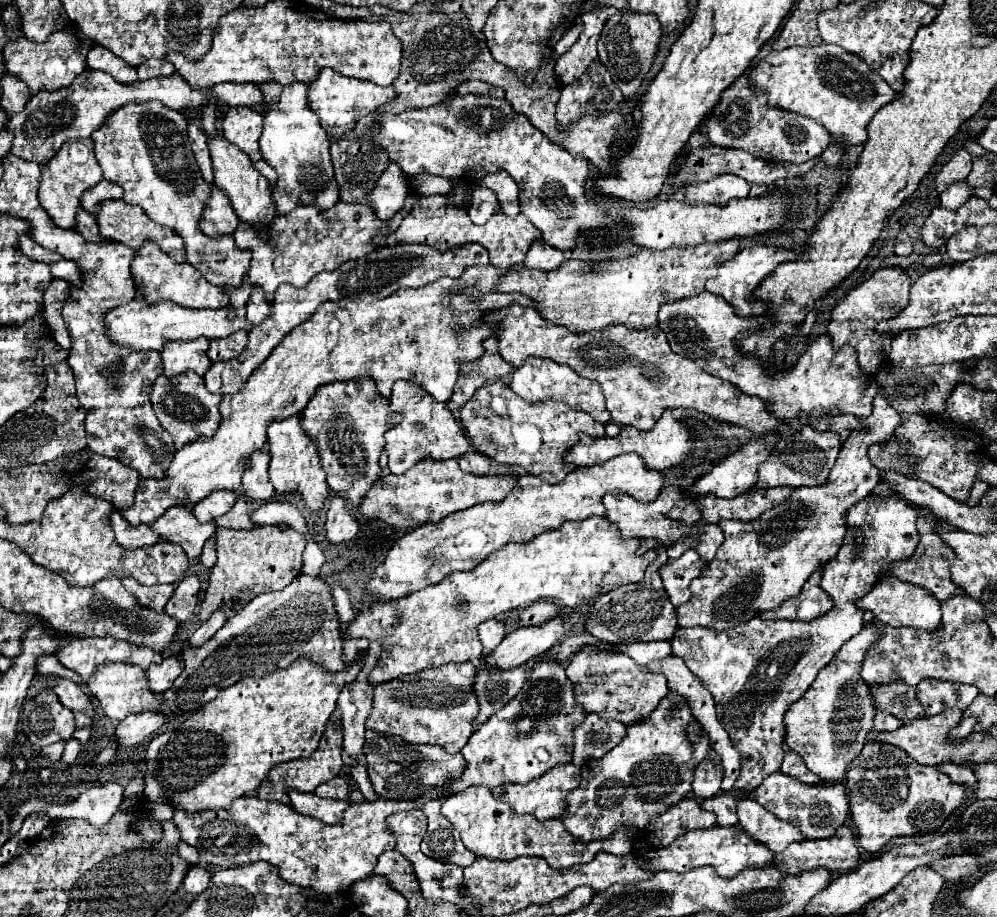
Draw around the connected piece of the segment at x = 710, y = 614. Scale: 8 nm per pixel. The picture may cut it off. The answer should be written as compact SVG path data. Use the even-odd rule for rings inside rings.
M876 395L872 415L862 421L870 429L850 433L824 485L794 489L788 501L764 511L754 523L728 519L718 523L724 533L724 543L702 577L692 581L690 601L676 607L680 627L726 631L728 627L748 623L758 613L776 609L786 599L796 597L808 577L838 555L846 535L846 511L858 499L868 497L880 483L878 469L870 463L866 451L870 445L892 437L892 431L900 425L900 415L882 395Z

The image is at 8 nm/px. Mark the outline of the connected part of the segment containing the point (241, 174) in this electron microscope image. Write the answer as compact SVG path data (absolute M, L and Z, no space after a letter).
M220 135L208 139L208 149L210 149L210 157L212 157L214 183L216 183L216 187L220 187L230 197L232 207L234 207L236 215L240 217L240 221L246 221L246 223L252 223L258 227L270 225L272 219L276 217L276 207L272 203L272 191L270 191L266 177L262 177L252 167L252 161L248 159L246 153L236 149L232 143L222 139Z

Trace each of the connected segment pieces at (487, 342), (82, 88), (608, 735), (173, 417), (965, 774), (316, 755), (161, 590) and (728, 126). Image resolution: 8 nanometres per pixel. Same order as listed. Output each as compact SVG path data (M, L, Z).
M494 337L484 339L484 355L480 359L474 359L472 363L464 363L460 367L460 379L456 381L456 391L452 395L454 405L464 405L478 387L482 387L486 381L492 379L504 379L512 375L514 367L508 365L500 353L498 353L498 343Z
M86 71L70 87L64 87L64 89L52 91L52 93L42 91L42 93L34 95L20 113L10 117L8 131L14 135L10 153L18 155L22 159L46 165L58 153L58 149L62 147L64 141L90 137L112 111L116 111L118 107L122 107L126 103L142 103L142 101L156 99L156 101L162 101L170 109L182 111L182 109L198 109L210 97L216 97L218 101L228 103L232 107L236 107L236 105L246 105L246 107L254 107L254 109L258 109L260 105L264 107L260 89L258 89L258 85L252 85L252 83L218 83L216 87L202 91L202 89L190 89L190 85L178 73L164 77L164 79L148 79L148 81L136 81L132 85L122 85L122 83L114 81L108 73Z
M588 715L580 727L574 729L574 765L582 765L588 759L600 759L612 747L624 739L626 727L614 719L602 719Z
M182 373L172 379L160 375L152 387L150 401L152 401L154 413L160 419L162 427L170 435L174 435L176 449L180 449L180 431L198 431L198 435L214 435L214 431L220 425L218 405L222 401L222 395L210 393L204 387L204 379L196 373Z
M940 765L940 771L948 773L952 781L968 787L970 791L976 789L976 775L974 775L968 767L962 767L962 765L944 765L944 767L942 767L942 765Z
M332 715L326 723L326 731L320 739L320 747L308 757L308 759L296 759L296 761L288 761L280 767L274 767L268 777L264 779L264 783L258 787L258 799L266 799L266 801L280 801L280 803L290 803L288 801L288 789L296 789L300 793L312 793L320 783L330 781L332 777L336 777L342 769L342 723L338 715Z
M122 579L122 585L134 593L140 601L140 605L144 607L150 607L154 611L164 611L164 605L166 601L170 599L170 595L174 593L176 588L175 584L156 584L152 587L146 587L142 583L136 583L136 579Z
M748 83L730 85L720 99L720 105L712 111L712 117L706 123L708 139L712 145L718 147L730 147L730 149L742 149L756 157L774 161L774 163L804 163L808 159L814 159L820 155L828 143L830 135L828 129L822 127L822 123L816 123L808 117L782 111L778 107L770 107L766 103L766 93L756 95Z

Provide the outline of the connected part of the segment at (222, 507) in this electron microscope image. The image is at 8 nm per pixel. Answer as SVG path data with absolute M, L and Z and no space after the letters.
M214 491L208 497L204 497L202 501L198 501L192 507L192 511L194 511L196 519L200 523L204 523L204 521L214 521L214 519L222 517L224 513L228 513L232 509L234 503L236 503L234 491Z

